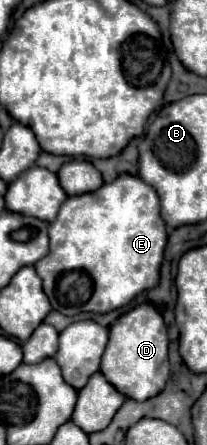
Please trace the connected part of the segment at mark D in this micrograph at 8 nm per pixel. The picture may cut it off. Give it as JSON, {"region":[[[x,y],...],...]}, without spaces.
{"region":[[[138,304],[130,312],[122,314],[112,326],[110,326],[110,340],[102,354],[100,372],[106,376],[106,380],[116,386],[120,394],[126,398],[144,402],[152,396],[156,396],[168,376],[168,336],[166,336],[166,324],[162,314],[152,304]]]}

